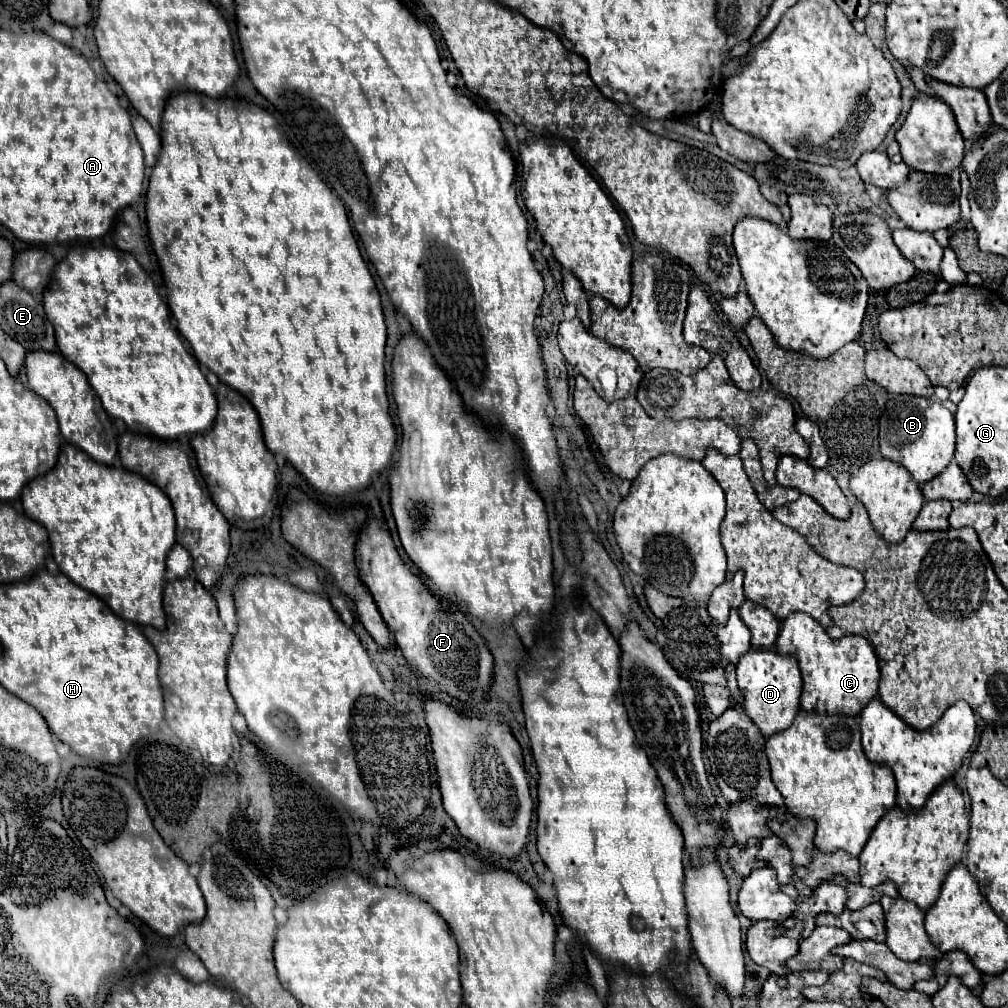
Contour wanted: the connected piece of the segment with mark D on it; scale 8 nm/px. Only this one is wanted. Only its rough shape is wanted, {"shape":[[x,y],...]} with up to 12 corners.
{"shape":[[751,647],[737,663],[743,709],[765,737],[799,711],[793,655]]}

